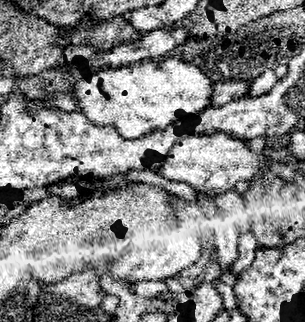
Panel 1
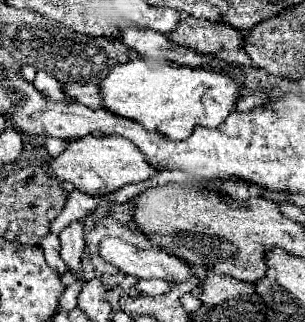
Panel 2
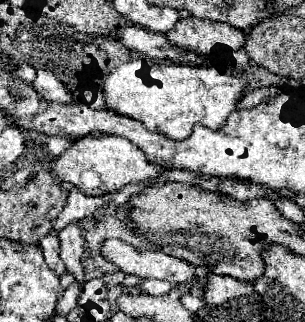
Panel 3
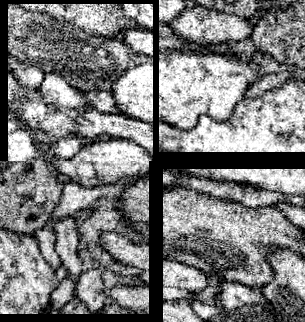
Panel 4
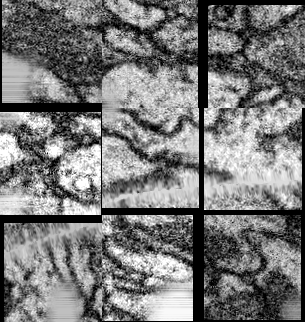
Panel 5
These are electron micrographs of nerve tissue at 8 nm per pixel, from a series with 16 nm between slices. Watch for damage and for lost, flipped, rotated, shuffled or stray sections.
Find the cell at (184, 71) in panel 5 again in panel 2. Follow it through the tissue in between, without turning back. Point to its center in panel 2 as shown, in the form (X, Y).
(165, 97)

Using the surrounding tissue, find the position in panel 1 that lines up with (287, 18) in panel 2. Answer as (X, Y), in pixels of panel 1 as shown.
(22, 17)

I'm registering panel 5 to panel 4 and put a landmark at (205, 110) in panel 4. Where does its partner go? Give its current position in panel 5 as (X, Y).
(188, 115)

